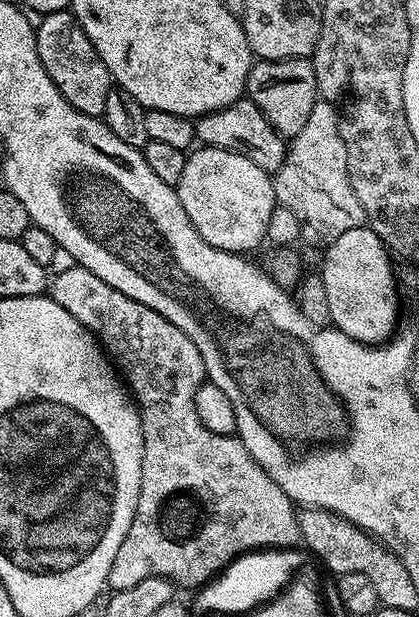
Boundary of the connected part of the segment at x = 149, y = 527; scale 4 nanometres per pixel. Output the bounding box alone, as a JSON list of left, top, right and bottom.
[48,266,302,592]

